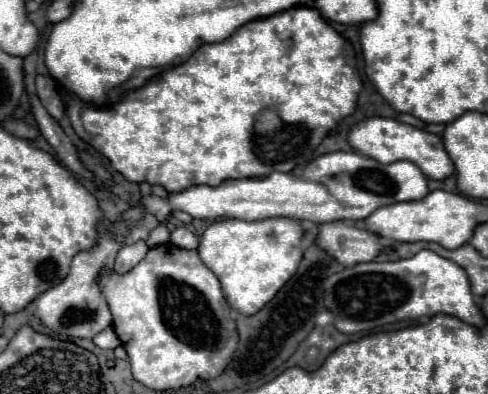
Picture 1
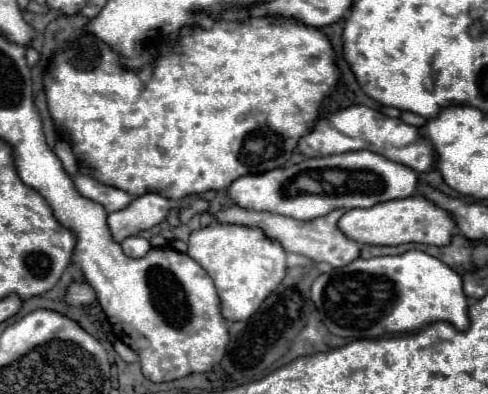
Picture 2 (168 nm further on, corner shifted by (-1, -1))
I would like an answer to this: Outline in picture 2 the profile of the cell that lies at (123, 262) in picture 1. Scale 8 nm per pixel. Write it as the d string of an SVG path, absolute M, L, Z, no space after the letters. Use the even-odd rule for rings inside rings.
M127 237L127 239L121 243L121 247L123 247L123 253L125 253L127 257L139 259L139 257L147 255L147 251L151 249L151 243L149 243L147 239L143 239L143 237Z

